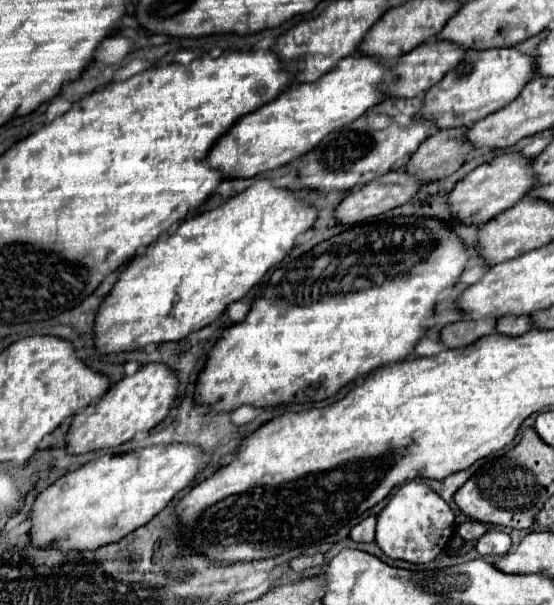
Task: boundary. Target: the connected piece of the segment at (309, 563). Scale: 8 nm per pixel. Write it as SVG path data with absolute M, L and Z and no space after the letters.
M315 554L315 556L299 556L299 558L295 558L289 566L291 566L291 570L293 572L305 572L305 570L309 570L309 568L315 568L315 566L319 566L323 562L323 554Z

